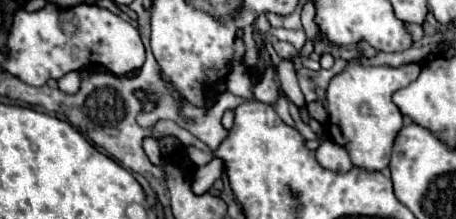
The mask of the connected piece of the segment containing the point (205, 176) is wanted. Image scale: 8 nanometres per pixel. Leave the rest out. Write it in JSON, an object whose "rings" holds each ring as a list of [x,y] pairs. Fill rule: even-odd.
{"rings":[[[213,159],[207,165],[199,167],[199,171],[195,171],[193,175],[193,191],[195,193],[205,193],[209,191],[209,187],[225,173],[225,163]]]}

